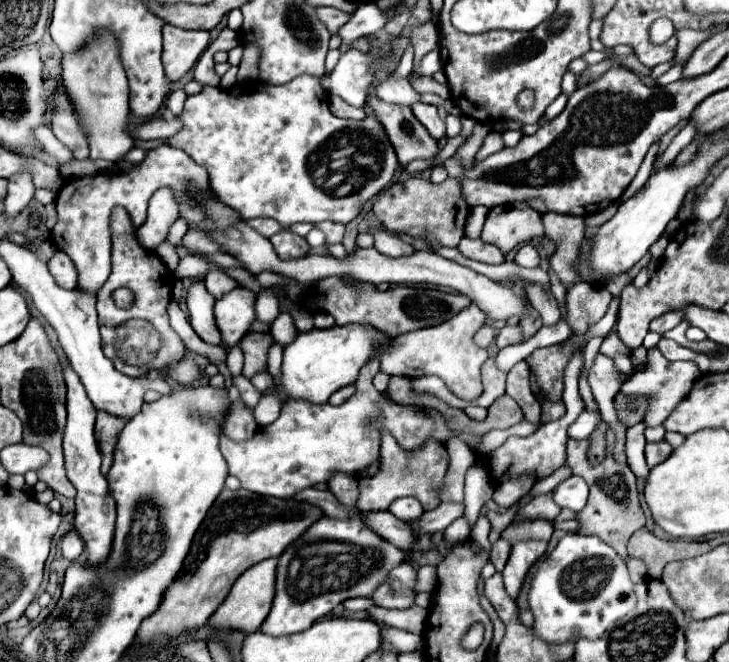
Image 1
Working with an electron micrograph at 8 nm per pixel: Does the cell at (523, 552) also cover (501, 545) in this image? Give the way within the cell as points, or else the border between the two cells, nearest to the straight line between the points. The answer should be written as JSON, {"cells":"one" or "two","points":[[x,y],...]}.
{"cells":"two","points":[[502,572],[505,568],[505,565],[507,564],[507,561],[509,560],[512,544]]}

